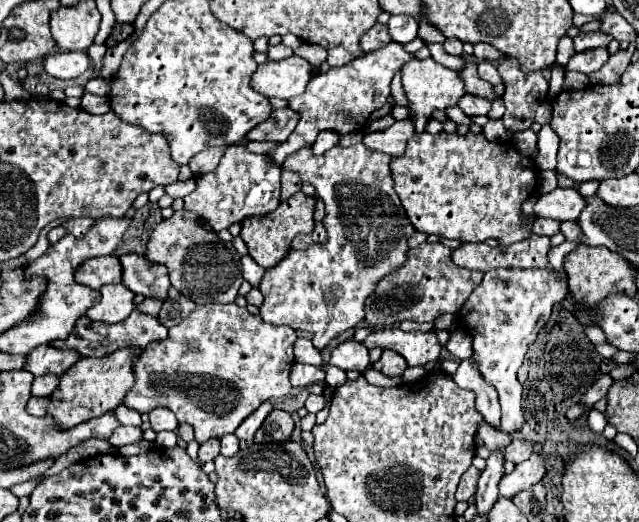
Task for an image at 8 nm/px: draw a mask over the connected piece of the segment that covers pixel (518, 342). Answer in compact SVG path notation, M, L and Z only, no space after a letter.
M566 241L560 247L554 247L550 253L552 265L558 265L552 273L548 269L492 269L484 273L482 283L474 289L468 301L456 315L458 325L468 325L466 331L474 341L474 365L480 371L482 379L498 391L502 405L502 425L504 433L512 435L520 431L526 423L520 407L522 385L516 379L516 371L524 363L528 347L536 341L536 335L550 319L552 307L562 301L568 293L568 283L560 279L562 263L566 253L576 247L576 241Z

